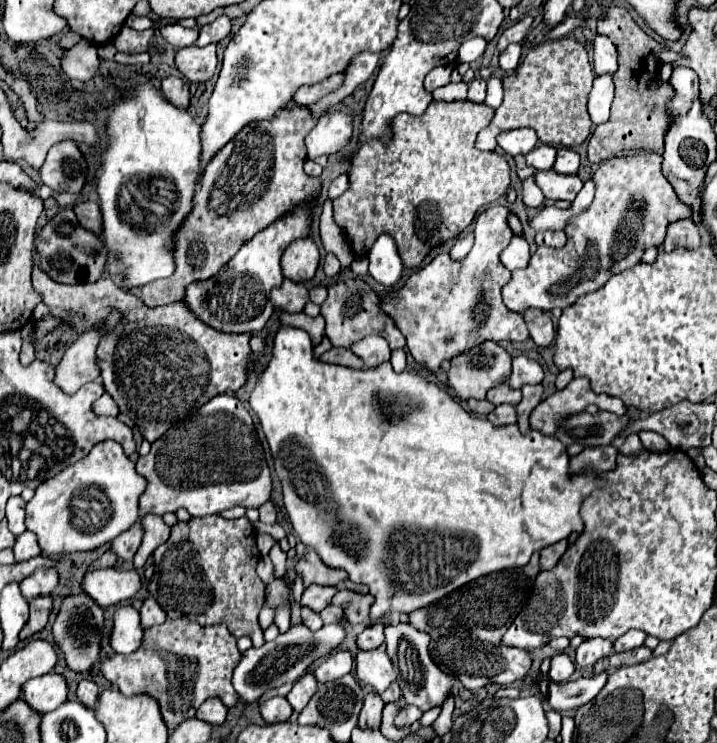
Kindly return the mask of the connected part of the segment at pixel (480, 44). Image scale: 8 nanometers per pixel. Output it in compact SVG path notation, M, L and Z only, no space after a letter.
M471 38L471 40L467 40L467 42L459 48L459 62L467 62L467 64L469 64L469 62L481 58L485 46L487 46L487 42L485 42L483 38Z

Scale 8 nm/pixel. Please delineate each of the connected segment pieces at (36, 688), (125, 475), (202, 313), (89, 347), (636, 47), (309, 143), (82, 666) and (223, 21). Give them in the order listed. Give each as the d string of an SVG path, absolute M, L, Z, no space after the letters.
M55 672L43 674L39 678L31 678L23 684L21 700L25 700L33 712L39 714L51 712L67 700L65 678Z
M103 440L83 460L67 466L35 490L35 496L27 502L25 508L27 530L37 534L37 544L45 556L95 550L135 524L139 518L139 494L143 492L145 484L145 478L137 474L135 462L123 454L123 448L113 440Z
M299 208L277 222L273 222L263 232L255 234L251 240L247 240L241 250L215 274L213 278L205 282L193 282L185 292L185 302L205 324L219 332L257 332L261 330L271 314L275 312L275 306L271 302L271 290L283 282L281 274L281 254L283 250L295 240L295 238L307 238L311 228L311 214L313 210Z
M99 332L81 334L59 362L55 370L55 384L67 394L75 394L83 384L99 378L99 368L95 364L95 348L101 336L103 334Z
M607 6L605 12L599 16L597 32L605 34L613 40L617 46L617 62L619 70L613 74L615 82L615 98L611 104L611 116L605 124L599 124L589 140L589 162L601 164L603 160L609 160L613 156L645 150L645 152L663 152L663 134L667 130L667 114L665 114L665 102L671 98L673 90L665 82L659 88L647 88L649 82L655 80L659 62L653 56L657 50L661 50L661 44L657 44L653 38L649 38L631 18L627 8L619 6Z
M325 112L313 130L305 138L307 152L317 152L315 156L329 156L343 152L353 136L353 116L345 112Z
M85 594L69 596L63 600L61 612L53 624L53 636L65 654L65 662L75 672L87 672L93 664L99 662L99 642L103 628L103 608L87 598Z
M219 16L215 22L207 24L201 28L199 32L199 40L197 40L197 46L207 46L207 44L217 44L221 42L225 36L229 36L231 32L231 20L227 16Z

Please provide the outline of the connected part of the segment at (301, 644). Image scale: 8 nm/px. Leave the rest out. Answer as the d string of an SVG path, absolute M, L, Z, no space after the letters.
M295 624L289 628L289 632L285 632L283 636L277 636L273 642L265 642L261 648L245 650L241 662L233 672L233 686L239 698L247 704L261 698L261 694L269 688L279 688L285 682L297 682L315 660L335 650L341 644L343 636L345 632L341 630L339 624L323 626L317 632L311 632L303 624Z

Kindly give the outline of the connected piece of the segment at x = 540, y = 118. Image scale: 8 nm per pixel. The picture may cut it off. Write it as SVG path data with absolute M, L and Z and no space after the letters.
M561 38L531 46L515 72L503 78L503 104L495 110L491 124L479 132L475 146L479 150L495 150L495 138L499 132L523 126L533 128L543 144L567 148L583 144L591 132L591 120L587 118L587 94L593 78L595 74L589 64L587 50L575 38Z

